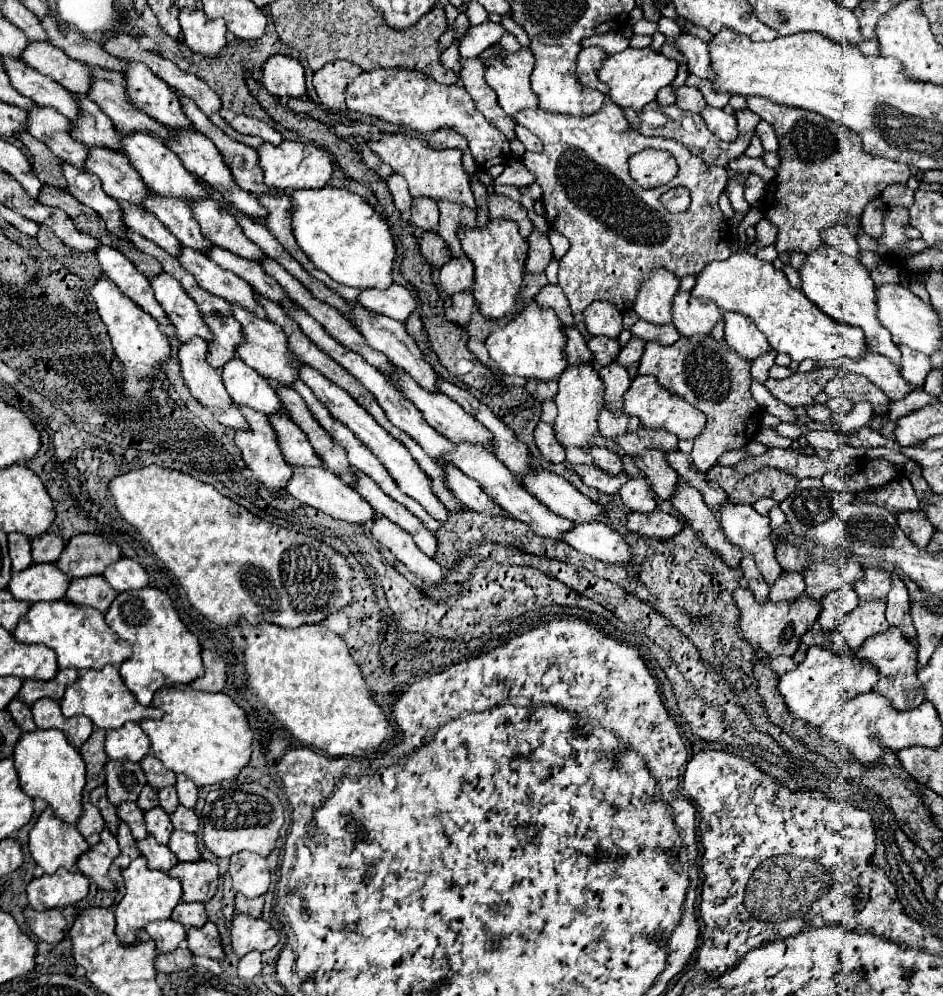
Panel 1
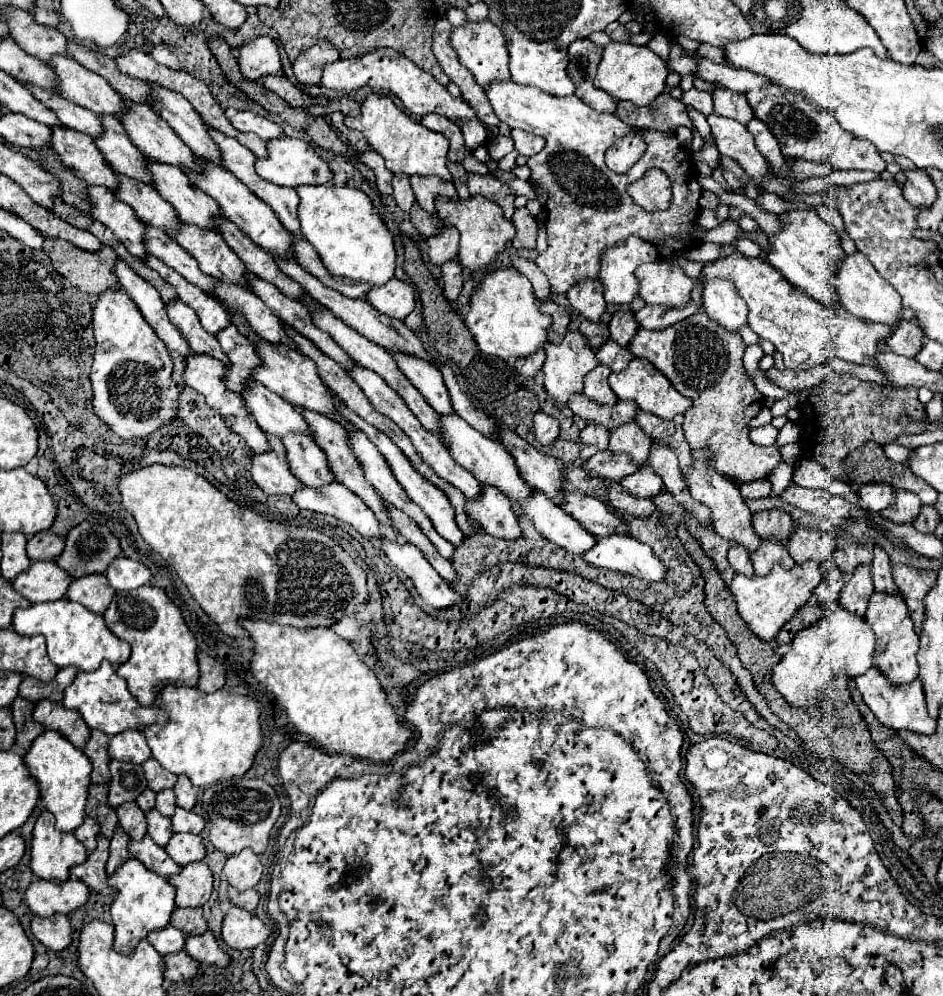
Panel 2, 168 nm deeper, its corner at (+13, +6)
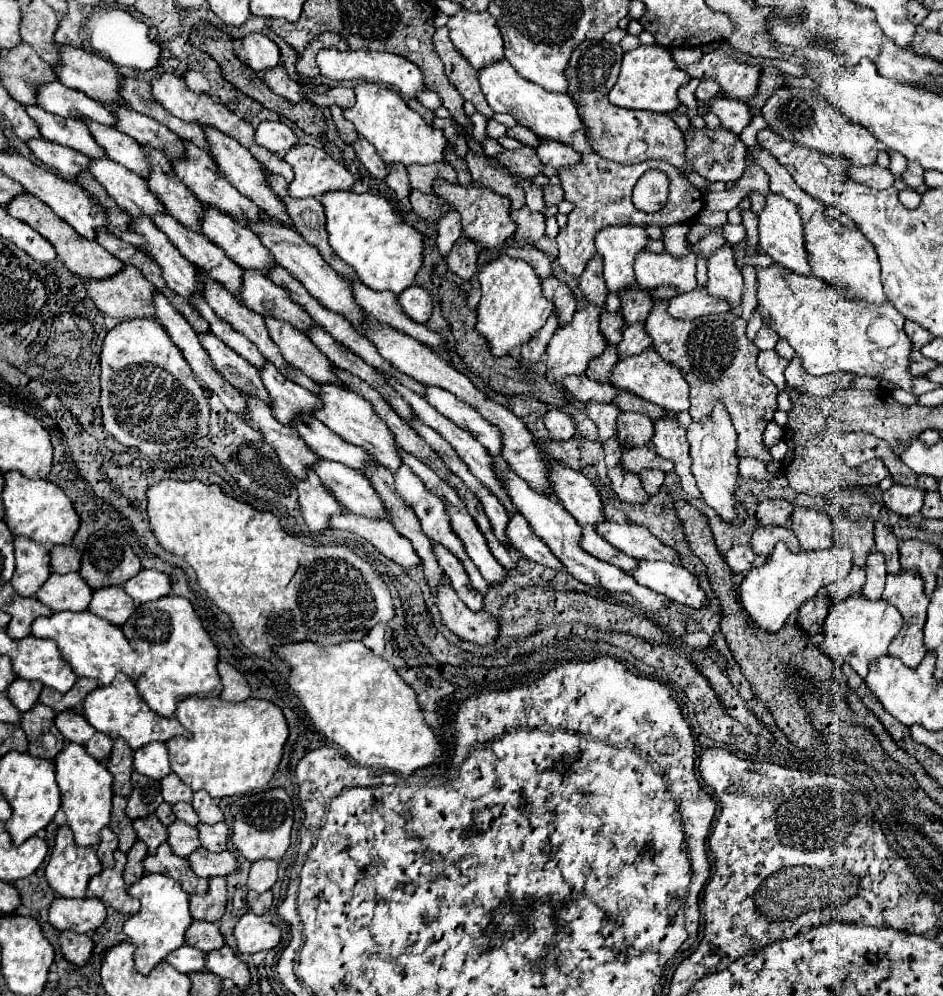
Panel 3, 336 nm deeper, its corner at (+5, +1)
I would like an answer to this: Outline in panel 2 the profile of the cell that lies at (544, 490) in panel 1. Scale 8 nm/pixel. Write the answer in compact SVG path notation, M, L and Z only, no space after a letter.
M561 490L561 510L571 514L587 532L595 536L605 534L627 534L627 524L623 524L607 506L593 496L577 496L571 490Z

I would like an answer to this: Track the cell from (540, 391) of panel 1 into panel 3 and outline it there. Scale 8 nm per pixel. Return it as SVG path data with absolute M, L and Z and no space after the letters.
M553 309L553 313L549 315L547 323L535 333L535 337L533 337L531 341L527 341L527 343L521 345L521 357L523 357L525 361L539 361L539 359L543 357L545 347L547 347L553 331L555 331L557 327L559 327L559 319L557 319L557 311Z

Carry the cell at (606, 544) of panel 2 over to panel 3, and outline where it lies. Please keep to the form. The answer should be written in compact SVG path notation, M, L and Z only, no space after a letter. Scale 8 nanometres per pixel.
M639 563L641 567L637 567L637 575L633 575L633 579L643 587L691 609L707 607L709 599L705 591L699 587L695 575L685 567L673 567L673 563Z

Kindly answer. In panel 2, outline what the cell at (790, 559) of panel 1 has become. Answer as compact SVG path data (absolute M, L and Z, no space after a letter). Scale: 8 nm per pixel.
M765 510L753 514L753 528L763 540L779 540L783 544L789 542L793 534L793 520L783 510Z

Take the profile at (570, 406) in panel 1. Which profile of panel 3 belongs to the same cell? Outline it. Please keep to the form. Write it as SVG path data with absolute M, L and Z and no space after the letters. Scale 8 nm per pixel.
M587 303L583 309L575 311L571 323L561 325L553 333L553 337L551 337L549 345L547 345L545 363L547 363L547 369L551 369L555 383L561 385L561 379L565 375L581 375L581 373L585 373L585 367L587 367L589 359L601 355L601 351L607 347L607 341L603 337L601 329L599 329L599 315L601 315L601 307L597 307L593 303Z

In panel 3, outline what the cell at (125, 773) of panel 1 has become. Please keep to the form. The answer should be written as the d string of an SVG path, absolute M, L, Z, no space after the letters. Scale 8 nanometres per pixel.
M133 771L131 779L133 779L133 793L129 797L127 817L135 821L153 815L157 807L163 803L163 797L161 797L161 785L155 779L149 779L137 771Z

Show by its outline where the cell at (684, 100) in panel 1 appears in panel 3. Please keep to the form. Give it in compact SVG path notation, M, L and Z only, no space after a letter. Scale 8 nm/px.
M715 97L711 101L711 111L721 119L723 127L727 127L729 131L733 129L737 135L753 119L753 111L745 103L737 103L737 101L725 99L725 97Z

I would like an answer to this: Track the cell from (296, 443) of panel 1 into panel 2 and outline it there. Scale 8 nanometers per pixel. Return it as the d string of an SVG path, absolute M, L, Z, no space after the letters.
M291 432L283 436L283 444L287 450L287 460L293 476L301 478L305 486L319 488L325 482L333 482L333 474L327 468L327 458L323 450L315 444L309 434Z

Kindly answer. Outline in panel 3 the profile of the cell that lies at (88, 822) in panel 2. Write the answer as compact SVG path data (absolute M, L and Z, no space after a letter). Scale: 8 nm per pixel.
M105 827L105 831L101 833L101 843L97 847L97 855L99 855L101 863L103 863L103 867L113 867L115 865L113 853L117 851L117 843L119 843L117 835L109 827Z

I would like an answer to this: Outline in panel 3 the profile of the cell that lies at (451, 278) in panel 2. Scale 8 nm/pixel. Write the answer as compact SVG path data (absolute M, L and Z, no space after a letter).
M461 235L455 241L455 245L445 261L453 273L457 273L461 279L469 281L477 271L477 243L473 239Z

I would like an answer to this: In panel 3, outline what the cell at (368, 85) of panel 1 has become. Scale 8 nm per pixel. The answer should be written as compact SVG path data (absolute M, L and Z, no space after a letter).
M321 49L317 53L317 65L321 69L321 75L325 75L329 79L337 79L337 81L355 79L355 81L371 81L371 83L381 83L381 85L389 85L389 87L399 87L399 91L403 95L409 95L409 97L415 97L415 93L425 87L423 79L421 79L421 71L417 69L417 65L413 65L405 57L393 55L393 53Z

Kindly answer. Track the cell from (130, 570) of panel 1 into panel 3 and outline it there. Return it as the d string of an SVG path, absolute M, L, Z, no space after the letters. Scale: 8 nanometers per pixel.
M143 569L133 579L129 579L129 583L125 583L123 589L135 603L147 603L169 595L171 579L155 569Z

